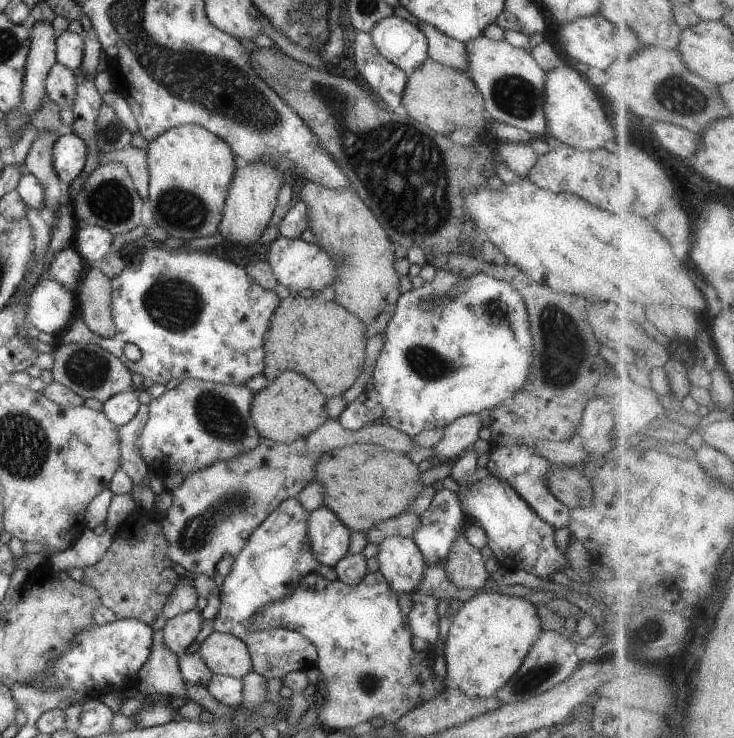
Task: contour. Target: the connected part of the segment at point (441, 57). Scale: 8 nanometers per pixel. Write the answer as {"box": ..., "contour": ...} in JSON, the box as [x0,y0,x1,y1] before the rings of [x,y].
{"box":[416,21,468,72],"contour":[[[416,21],[418,30],[426,36],[428,43],[428,56],[440,64],[462,72],[468,71],[468,50],[466,45],[459,40],[453,39],[446,34],[442,34],[434,26],[426,22]]]}

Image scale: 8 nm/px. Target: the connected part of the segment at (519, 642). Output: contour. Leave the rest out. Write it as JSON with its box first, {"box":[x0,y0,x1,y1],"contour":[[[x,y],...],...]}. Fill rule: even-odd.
{"box":[444,592,542,698],"contour":[[[481,592],[462,604],[453,616],[444,660],[446,681],[468,698],[490,698],[518,672],[532,644],[542,634],[537,606],[524,597]]]}

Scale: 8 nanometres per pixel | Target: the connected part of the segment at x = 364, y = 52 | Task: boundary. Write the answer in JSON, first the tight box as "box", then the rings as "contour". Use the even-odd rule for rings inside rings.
{"box":[354,31,408,110],"contour":[[[358,31],[354,36],[354,60],[366,88],[374,92],[390,110],[396,110],[403,101],[408,74],[388,62],[374,46],[370,33],[364,31]]]}

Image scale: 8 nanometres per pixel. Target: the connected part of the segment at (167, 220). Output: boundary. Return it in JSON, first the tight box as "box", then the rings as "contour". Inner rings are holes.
{"box":[145,124,237,241],"contour":[[[187,124],[166,130],[145,150],[150,175],[148,197],[158,226],[184,241],[218,233],[224,202],[236,172],[237,157],[230,146],[205,128]]]}

